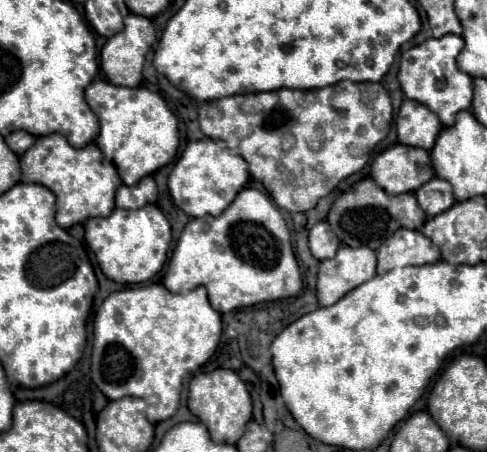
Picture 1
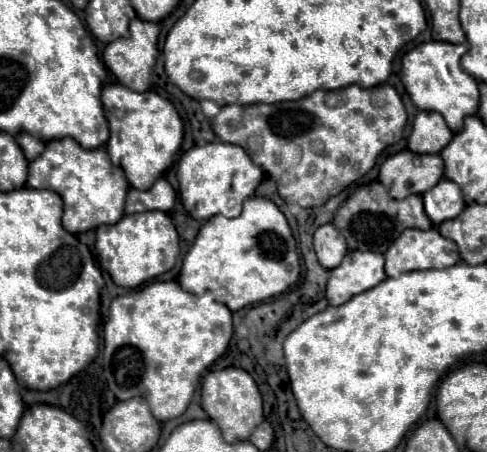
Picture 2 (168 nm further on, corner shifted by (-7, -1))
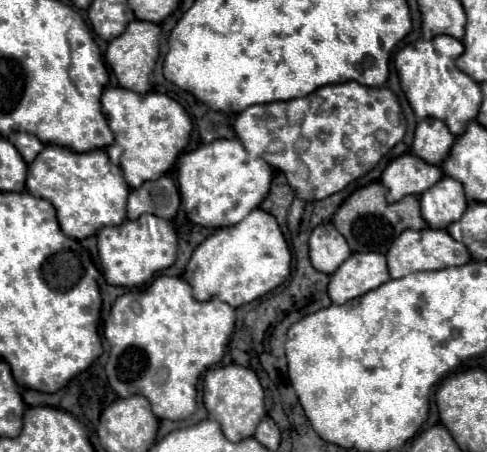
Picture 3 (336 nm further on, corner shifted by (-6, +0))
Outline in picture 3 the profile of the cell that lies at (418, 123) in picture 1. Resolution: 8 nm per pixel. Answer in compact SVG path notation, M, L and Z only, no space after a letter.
M424 118L416 126L412 154L422 158L426 164L440 166L454 144L454 136L448 126L438 118Z

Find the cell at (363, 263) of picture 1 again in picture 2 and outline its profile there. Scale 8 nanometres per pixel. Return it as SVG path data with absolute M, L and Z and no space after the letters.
M349 251L339 267L331 269L327 281L329 305L343 305L353 295L363 293L385 279L383 255L373 251Z

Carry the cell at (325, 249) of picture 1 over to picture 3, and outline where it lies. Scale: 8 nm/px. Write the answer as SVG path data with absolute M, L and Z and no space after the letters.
M332 222L314 228L308 240L308 248L310 248L312 266L324 274L332 274L352 254L346 244L346 238L338 234Z

